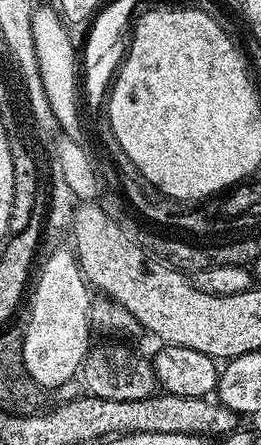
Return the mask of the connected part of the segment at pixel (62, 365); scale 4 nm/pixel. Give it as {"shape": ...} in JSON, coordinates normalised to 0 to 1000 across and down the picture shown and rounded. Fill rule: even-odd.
{"shape":[[[264,566],[207,569],[165,598],[123,670],[115,715],[77,760],[77,784],[130,858],[169,876],[222,872],[284,849],[337,789],[330,764],[345,742],[326,706],[345,652],[287,573]]]}

